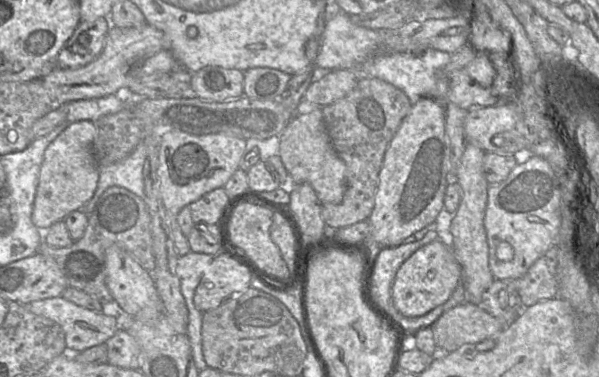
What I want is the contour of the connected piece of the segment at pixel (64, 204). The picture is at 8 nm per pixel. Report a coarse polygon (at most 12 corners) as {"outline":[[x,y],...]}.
{"outline":[[95,122],[47,146],[32,210],[42,232],[97,187]]}

